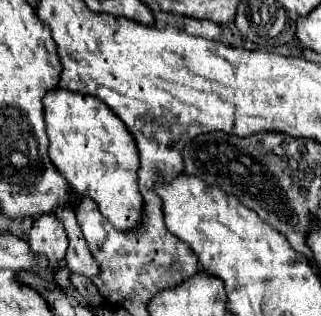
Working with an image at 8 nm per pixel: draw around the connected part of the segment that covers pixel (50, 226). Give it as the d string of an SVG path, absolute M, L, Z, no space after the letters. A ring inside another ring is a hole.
M40 214L28 234L28 244L34 254L46 254L50 264L56 266L66 254L68 236L56 214Z

